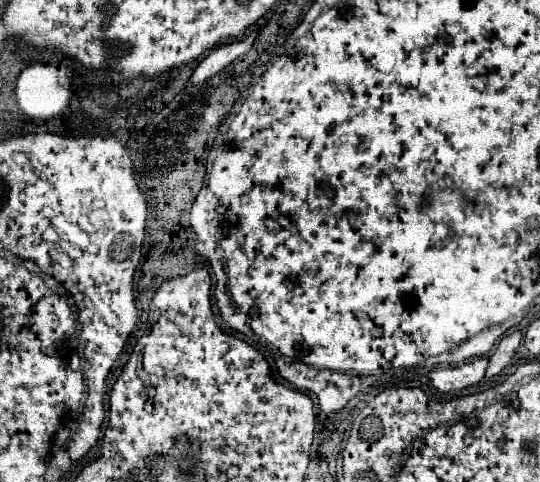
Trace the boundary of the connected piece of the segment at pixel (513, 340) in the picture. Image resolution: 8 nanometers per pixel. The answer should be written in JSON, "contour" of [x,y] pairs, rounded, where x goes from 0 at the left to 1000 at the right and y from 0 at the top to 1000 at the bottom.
{"contour":[[[950,687],[950,691],[943,691],[939,699],[928,703],[928,712],[924,712],[920,724],[917,724],[917,732],[906,741],[902,782],[913,782],[913,778],[928,774],[928,770],[943,757],[943,749],[950,745],[957,720],[965,716],[965,703],[969,703],[965,687]]]}

